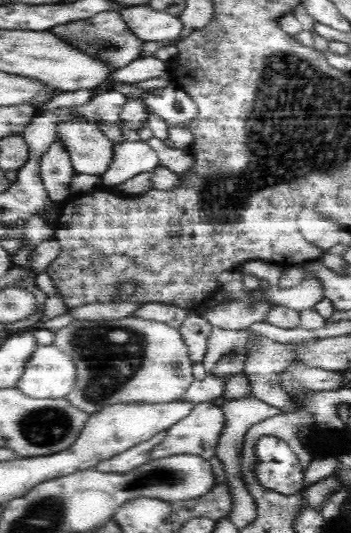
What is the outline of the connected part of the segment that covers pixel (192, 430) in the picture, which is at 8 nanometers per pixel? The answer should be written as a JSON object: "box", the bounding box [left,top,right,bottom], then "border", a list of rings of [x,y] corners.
{"box":[150,401,226,460],"border":[[[211,401],[198,403],[186,418],[182,418],[180,422],[167,429],[164,440],[150,450],[150,459],[177,454],[194,454],[210,460],[216,455],[216,444],[218,444],[218,440],[222,436],[224,426],[226,426],[226,415],[219,406],[214,405]]]}

